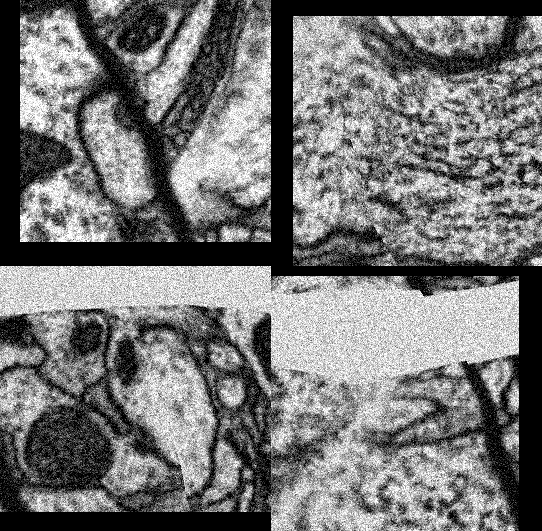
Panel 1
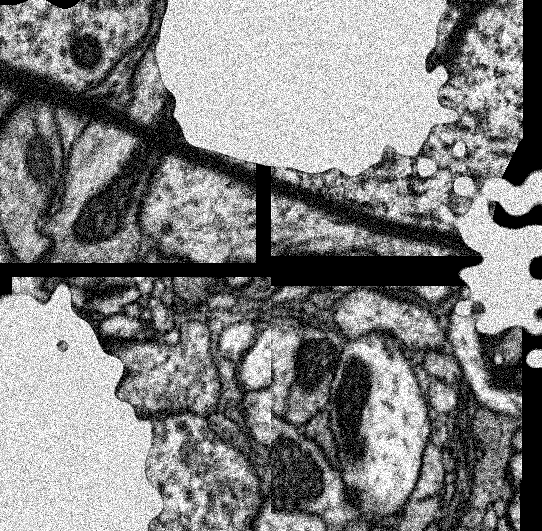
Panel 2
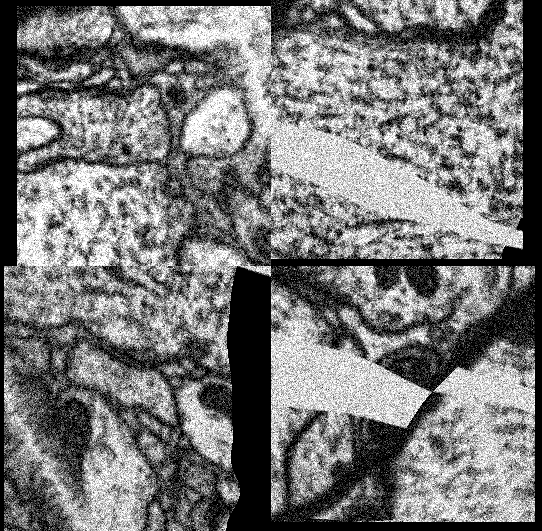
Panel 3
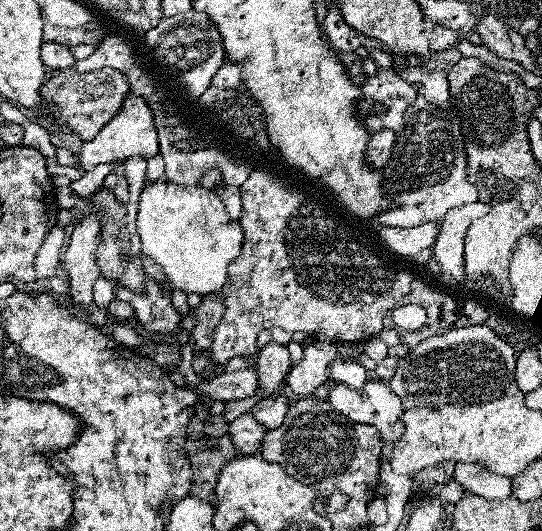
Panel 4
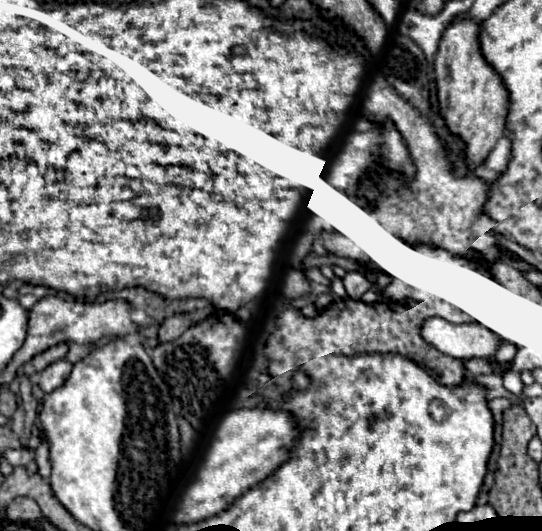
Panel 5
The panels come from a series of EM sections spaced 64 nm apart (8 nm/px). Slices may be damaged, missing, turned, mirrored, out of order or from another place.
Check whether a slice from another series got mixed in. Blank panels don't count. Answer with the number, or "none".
4

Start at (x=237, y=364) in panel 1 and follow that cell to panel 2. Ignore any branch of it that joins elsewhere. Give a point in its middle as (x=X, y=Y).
(x=441, y=364)

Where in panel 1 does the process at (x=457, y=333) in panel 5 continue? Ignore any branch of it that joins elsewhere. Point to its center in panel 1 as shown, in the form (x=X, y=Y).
(x=386, y=415)

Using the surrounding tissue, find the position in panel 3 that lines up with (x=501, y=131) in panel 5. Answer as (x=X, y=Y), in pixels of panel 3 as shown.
(x=288, y=493)

